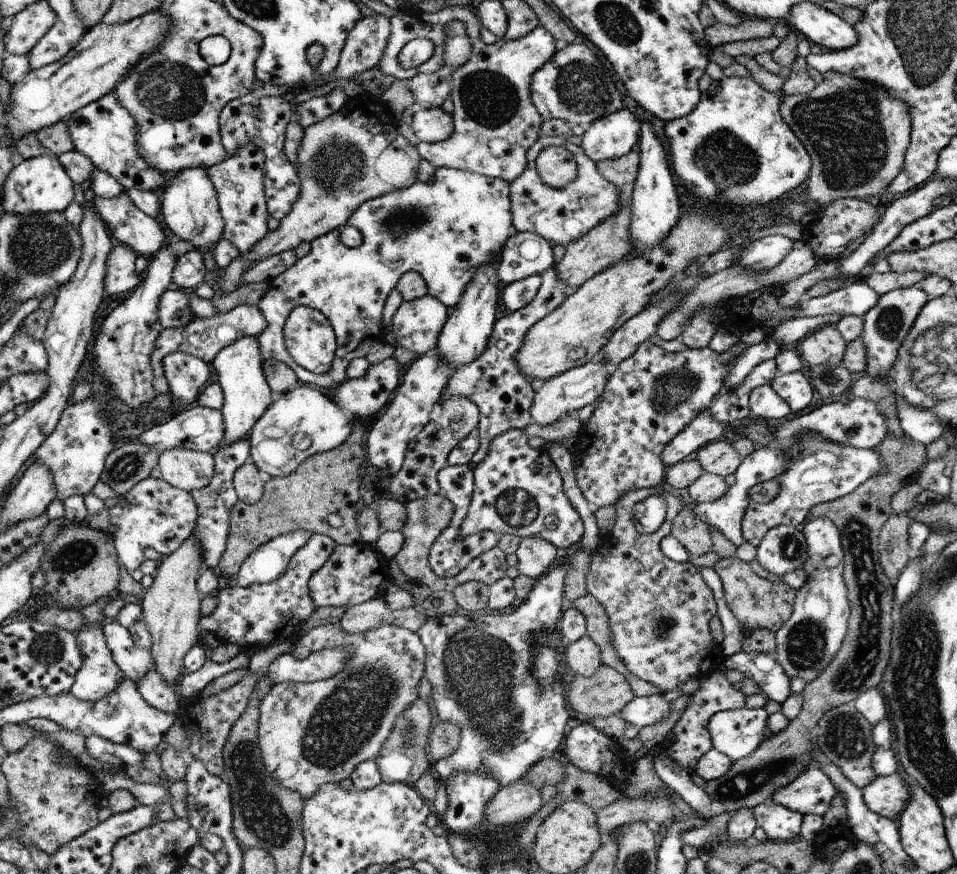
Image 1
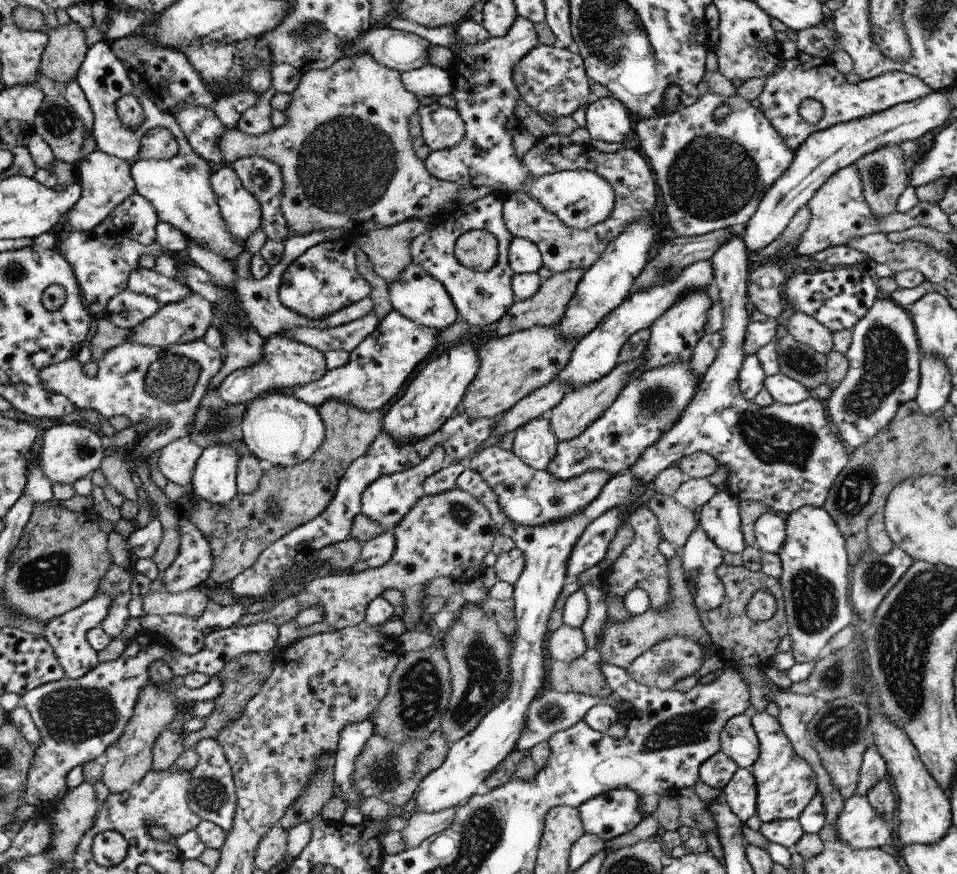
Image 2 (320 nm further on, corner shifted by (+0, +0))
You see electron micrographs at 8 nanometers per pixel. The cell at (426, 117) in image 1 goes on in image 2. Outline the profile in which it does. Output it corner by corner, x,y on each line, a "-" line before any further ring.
432,103
417,108
425,146
441,151
458,144
465,135
465,122
456,109

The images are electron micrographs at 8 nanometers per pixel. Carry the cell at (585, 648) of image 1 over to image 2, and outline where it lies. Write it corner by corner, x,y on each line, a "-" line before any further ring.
564,624
554,632
550,632
544,643
548,657
566,664
582,657
588,649
583,630

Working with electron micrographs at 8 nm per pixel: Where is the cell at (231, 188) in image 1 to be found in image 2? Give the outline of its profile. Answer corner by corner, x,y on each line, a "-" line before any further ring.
223,164
215,168
211,180
213,191
217,193
223,219
226,220
227,229
244,245
250,234
260,229
260,224
262,224
261,203
249,189
245,188
237,171
230,165

